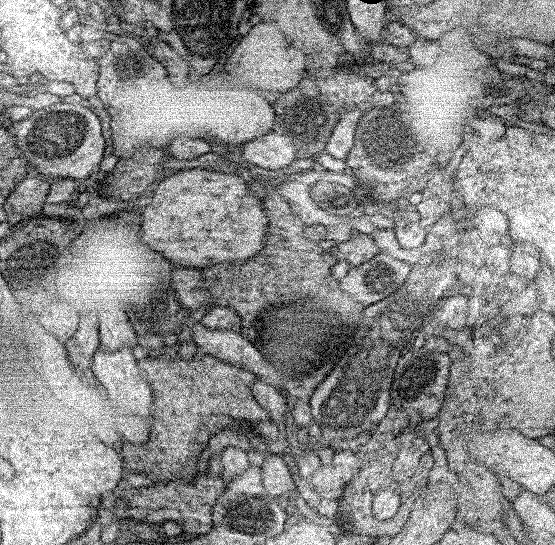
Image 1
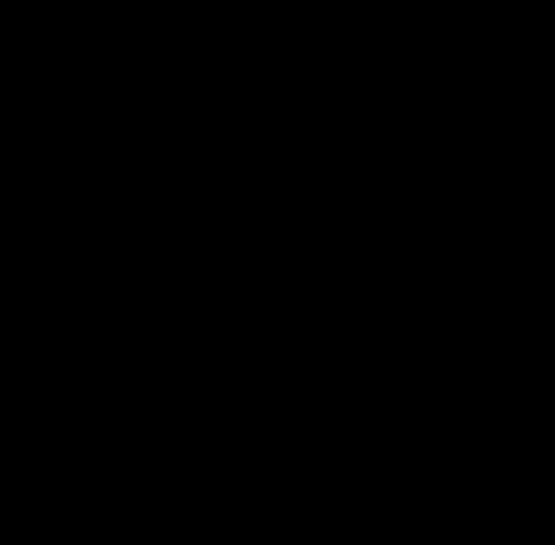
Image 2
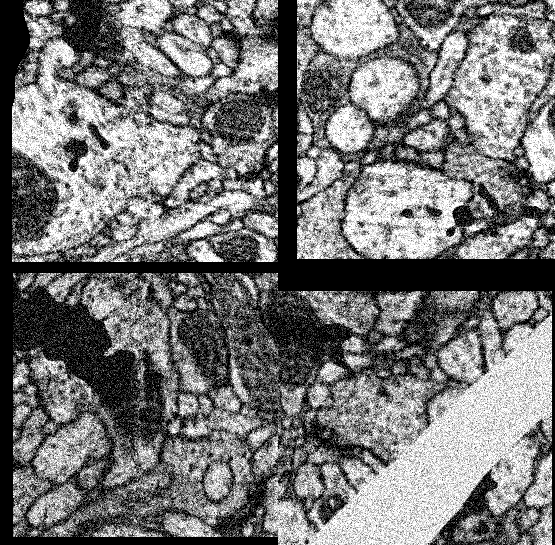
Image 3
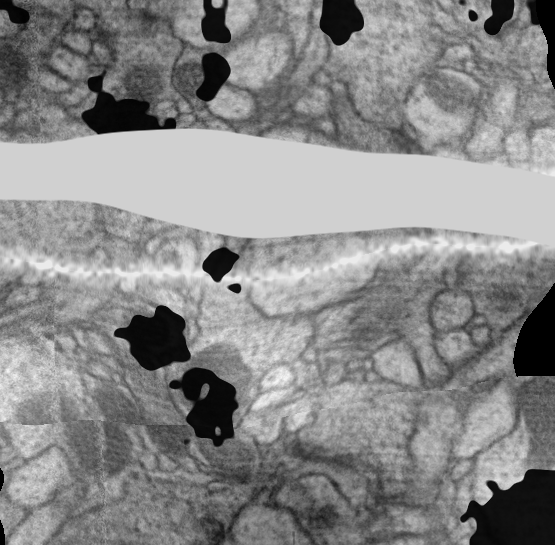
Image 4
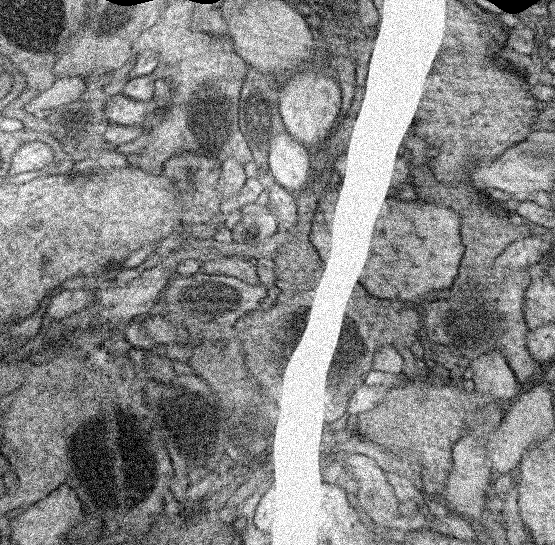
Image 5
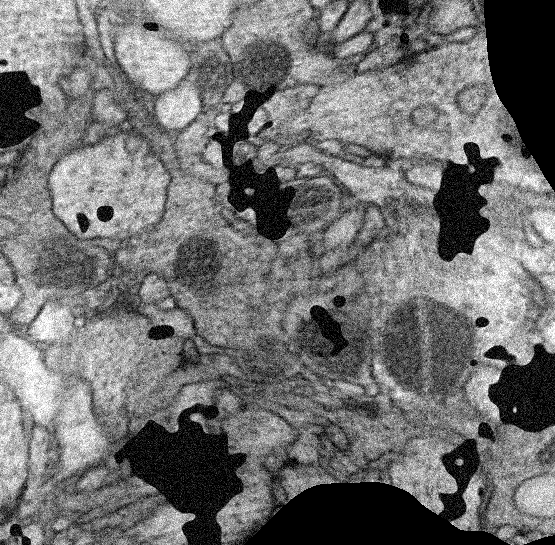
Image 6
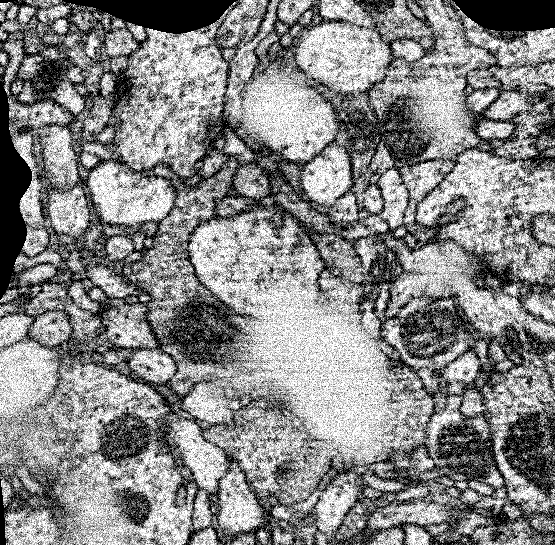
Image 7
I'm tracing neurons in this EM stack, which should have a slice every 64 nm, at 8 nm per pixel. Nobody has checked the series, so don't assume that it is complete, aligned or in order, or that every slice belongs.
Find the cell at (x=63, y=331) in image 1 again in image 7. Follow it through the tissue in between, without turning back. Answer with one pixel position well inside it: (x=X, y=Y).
(x=152, y=365)

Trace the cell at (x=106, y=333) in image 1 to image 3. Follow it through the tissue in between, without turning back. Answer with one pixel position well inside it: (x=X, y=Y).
(x=462, y=361)

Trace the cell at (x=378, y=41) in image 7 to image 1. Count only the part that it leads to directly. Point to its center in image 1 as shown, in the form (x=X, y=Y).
(x=263, y=61)

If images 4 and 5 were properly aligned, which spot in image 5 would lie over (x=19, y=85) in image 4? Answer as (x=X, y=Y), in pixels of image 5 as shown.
(x=79, y=140)

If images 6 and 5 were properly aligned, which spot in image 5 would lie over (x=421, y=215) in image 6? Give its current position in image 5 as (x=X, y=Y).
(x=85, y=339)

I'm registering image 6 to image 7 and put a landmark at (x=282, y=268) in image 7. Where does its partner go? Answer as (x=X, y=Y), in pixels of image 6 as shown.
(x=131, y=186)

